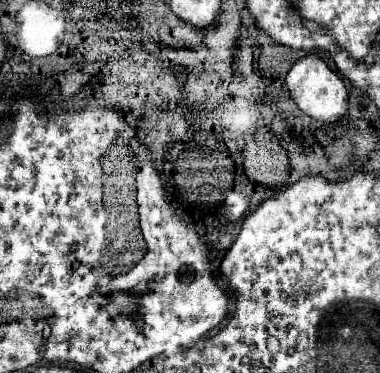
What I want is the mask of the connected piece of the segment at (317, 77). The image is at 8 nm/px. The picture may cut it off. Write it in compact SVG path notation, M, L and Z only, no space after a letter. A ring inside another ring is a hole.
M306 55L300 61L296 61L290 73L286 75L286 85L294 103L316 121L334 123L334 121L340 121L348 113L348 105L344 103L348 101L348 91L346 91L344 81L316 55Z

